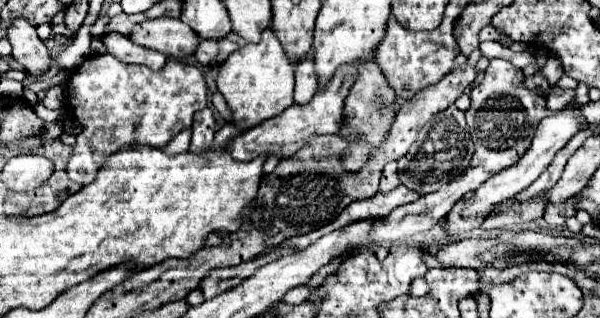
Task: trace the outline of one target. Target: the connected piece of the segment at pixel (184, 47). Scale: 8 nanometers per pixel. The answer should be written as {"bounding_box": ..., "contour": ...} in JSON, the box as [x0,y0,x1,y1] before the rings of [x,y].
{"bounding_box":[131,18,201,58],"contour":[[[155,18],[133,26],[131,42],[137,46],[163,52],[171,58],[187,58],[195,52],[201,38],[175,18]]]}

